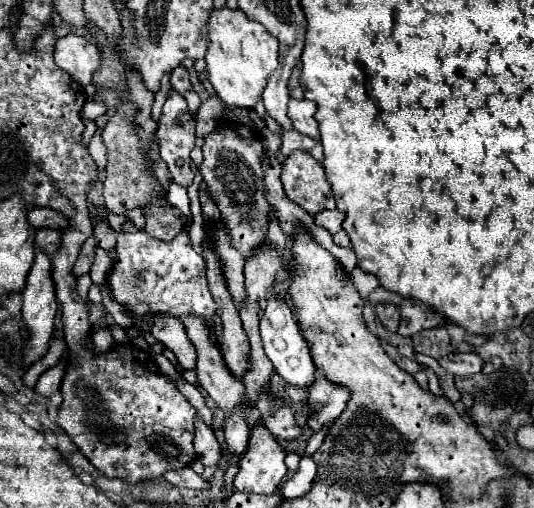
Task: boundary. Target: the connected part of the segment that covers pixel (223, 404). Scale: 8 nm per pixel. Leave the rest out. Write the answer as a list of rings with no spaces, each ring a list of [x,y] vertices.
[[[181,320],[185,324],[185,330],[189,332],[189,338],[193,340],[195,348],[197,348],[197,366],[195,366],[195,372],[197,372],[197,382],[203,386],[203,390],[217,402],[217,406],[225,412],[225,416],[229,416],[231,412],[237,412],[241,410],[249,428],[261,424],[261,414],[257,412],[257,406],[253,406],[249,402],[249,396],[245,392],[245,384],[241,378],[235,378],[231,374],[231,370],[225,366],[225,360],[221,356],[221,352],[217,352],[217,348],[213,348],[209,344],[209,340],[205,340],[205,332],[201,332],[201,324],[193,324],[193,320]]]

